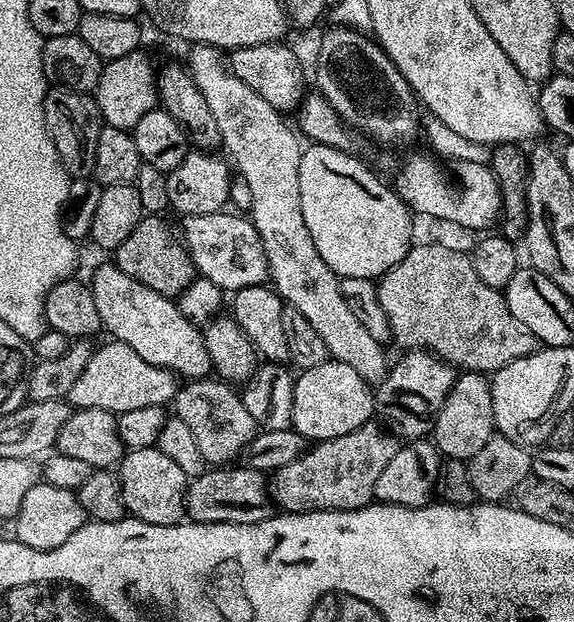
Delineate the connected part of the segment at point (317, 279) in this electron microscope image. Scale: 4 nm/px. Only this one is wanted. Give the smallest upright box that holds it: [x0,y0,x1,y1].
[188,43,391,385]

